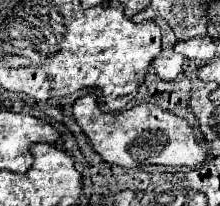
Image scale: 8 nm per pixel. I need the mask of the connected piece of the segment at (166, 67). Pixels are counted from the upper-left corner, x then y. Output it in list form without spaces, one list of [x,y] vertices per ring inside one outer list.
[[[154,20],[160,30],[162,30],[162,52],[154,58],[152,68],[154,72],[162,78],[162,80],[174,80],[184,64],[184,56],[174,52],[174,44],[176,44],[176,36],[170,30],[170,26],[164,20]]]

